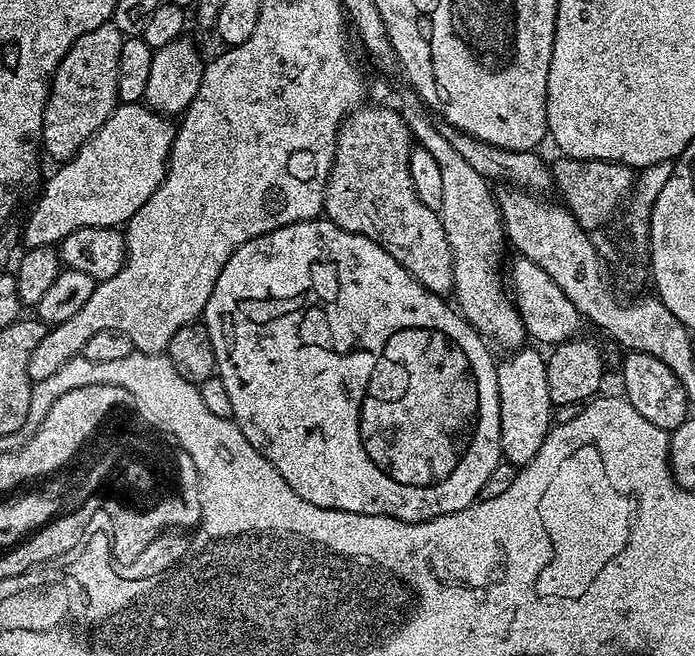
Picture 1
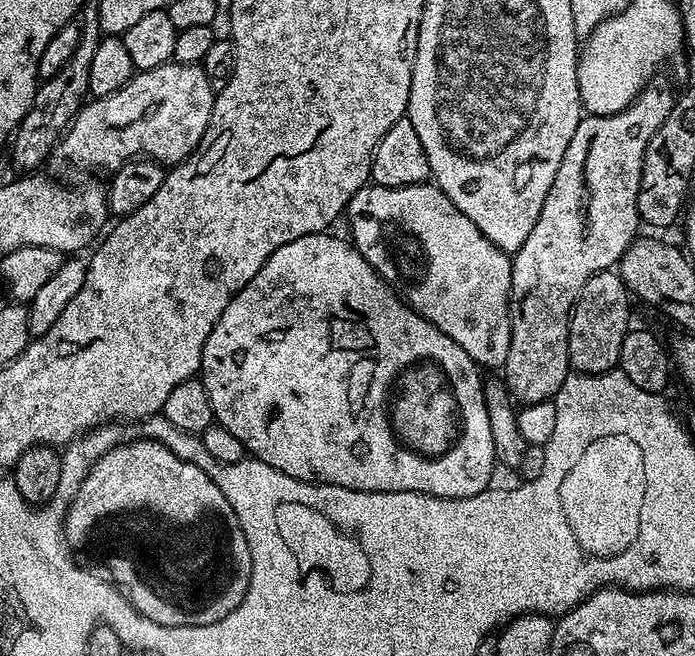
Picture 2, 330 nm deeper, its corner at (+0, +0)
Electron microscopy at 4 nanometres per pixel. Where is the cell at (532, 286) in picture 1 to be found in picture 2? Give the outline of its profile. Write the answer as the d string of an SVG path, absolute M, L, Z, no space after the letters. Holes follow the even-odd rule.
M432 182L402 186L401 188L384 188L381 184L369 183L367 186L358 189L350 198L346 209L347 220L348 228L352 231L351 243L355 244L356 249L362 254L362 258L366 258L366 262L370 262L374 271L392 287L404 303L410 305L422 318L426 318L434 326L438 326L438 330L442 330L442 334L446 334L446 338L458 342L458 346L462 346L462 350L466 350L468 357L481 369L503 369L506 354L510 354L512 256L498 246L494 246L494 242L490 242L490 238L486 238L486 234L482 234L482 230L478 230L478 226L474 226L474 222L470 222L470 218L466 218L466 214L462 214L462 210L458 210L458 206L454 206L454 202L450 202L450 198L446 198L442 189L436 187L435 183Z

